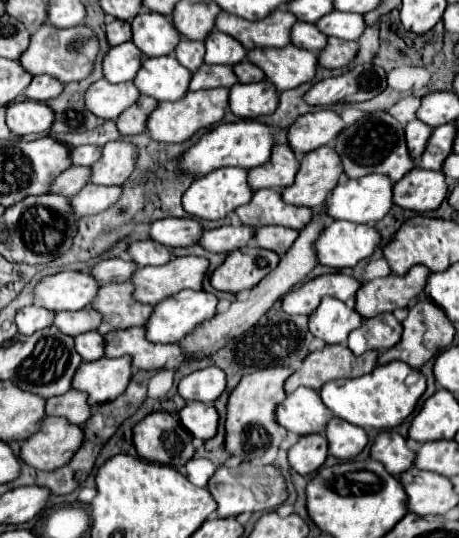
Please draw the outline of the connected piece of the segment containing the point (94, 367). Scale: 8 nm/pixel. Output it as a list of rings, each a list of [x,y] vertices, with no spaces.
[[[101,357],[99,361],[83,361],[79,365],[77,375],[73,377],[73,387],[87,393],[87,403],[95,407],[119,397],[125,391],[131,375],[133,371],[129,357]]]

